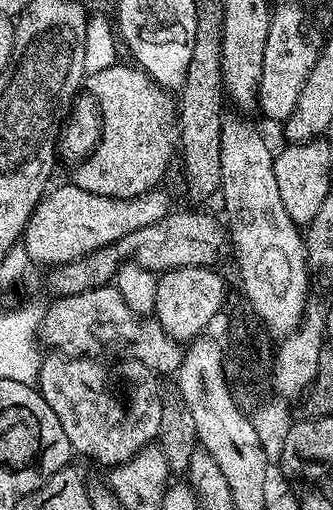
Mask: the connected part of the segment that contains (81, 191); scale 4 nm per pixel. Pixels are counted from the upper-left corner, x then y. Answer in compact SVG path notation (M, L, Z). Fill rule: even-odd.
M75 183L51 188L41 197L22 236L23 246L33 264L55 267L88 256L102 246L112 245L130 231L141 230L162 219L171 210L170 199L157 187L140 196L110 197L94 195Z

